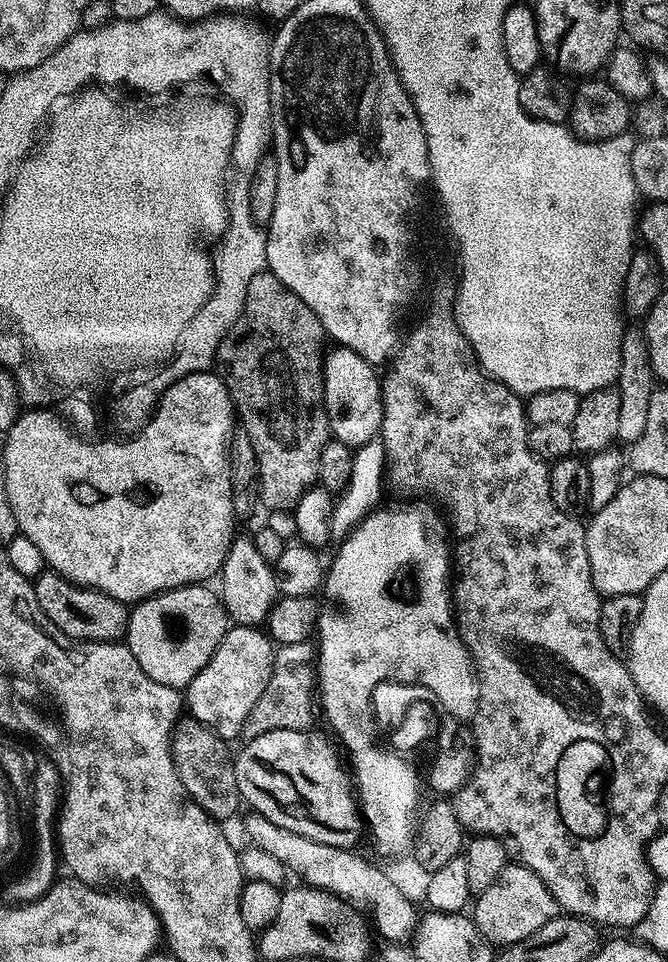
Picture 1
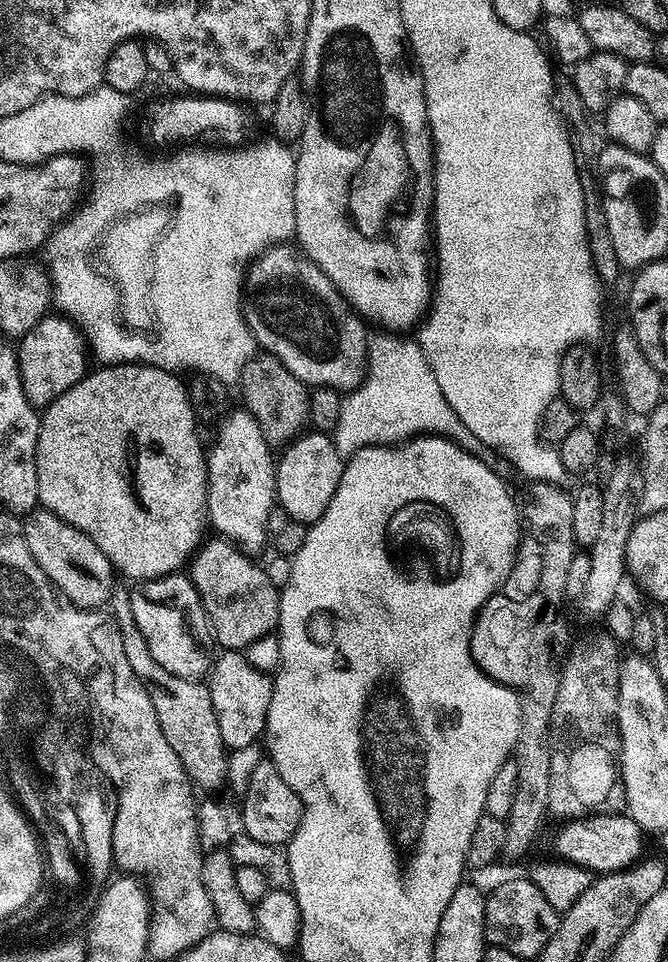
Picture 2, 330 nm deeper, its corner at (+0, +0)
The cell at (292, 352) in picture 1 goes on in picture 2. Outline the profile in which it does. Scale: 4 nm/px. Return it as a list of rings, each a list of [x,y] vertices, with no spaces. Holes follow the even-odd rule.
[[[267,354],[257,355],[240,376],[239,388],[240,396],[244,399],[243,407],[258,422],[258,430],[262,430],[262,438],[266,438],[269,448],[283,449],[305,431],[309,423],[309,385],[294,378],[281,360]]]

